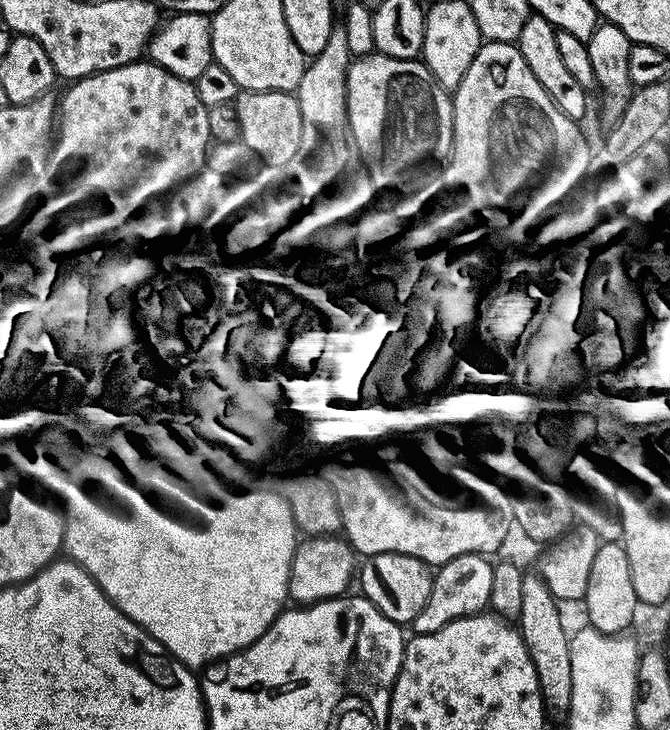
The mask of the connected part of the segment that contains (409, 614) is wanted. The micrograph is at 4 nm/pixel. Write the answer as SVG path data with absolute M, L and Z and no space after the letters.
M387 552L369 556L359 565L359 591L379 612L386 614L386 618L395 624L408 626L414 618L418 618L422 606L426 606L426 598L430 598L433 575L433 569L426 562L410 554Z

